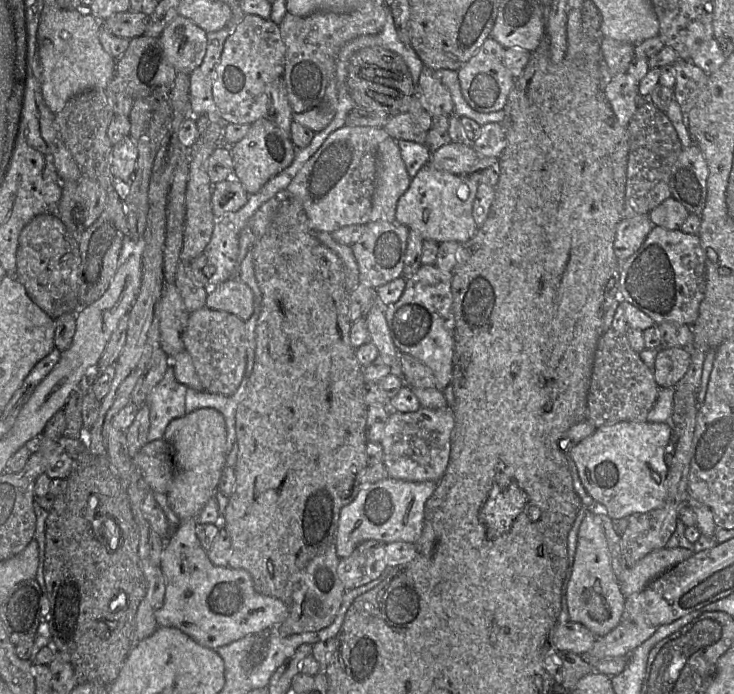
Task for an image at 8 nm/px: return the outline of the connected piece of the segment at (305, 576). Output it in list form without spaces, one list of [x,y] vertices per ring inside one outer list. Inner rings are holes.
[[[334,542],[325,552],[314,557],[300,571],[300,581],[293,585],[288,615],[280,625],[275,627],[282,636],[318,631],[333,623],[342,604],[344,593],[346,592],[346,588],[339,578],[337,571],[339,561],[340,558],[336,553]]]

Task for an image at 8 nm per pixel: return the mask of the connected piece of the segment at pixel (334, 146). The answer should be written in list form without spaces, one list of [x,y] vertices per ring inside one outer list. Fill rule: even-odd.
[[[347,126],[332,132],[315,154],[302,166],[287,186],[286,194],[302,204],[313,232],[334,231],[350,225],[365,226],[370,222],[372,198],[376,184],[376,155],[381,142],[389,137],[383,127]]]

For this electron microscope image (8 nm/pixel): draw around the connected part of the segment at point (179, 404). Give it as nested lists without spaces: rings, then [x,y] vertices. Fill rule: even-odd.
[[[170,365],[163,379],[151,390],[144,403],[150,409],[148,442],[163,439],[168,424],[186,415],[187,390],[186,385],[176,380],[174,368]]]

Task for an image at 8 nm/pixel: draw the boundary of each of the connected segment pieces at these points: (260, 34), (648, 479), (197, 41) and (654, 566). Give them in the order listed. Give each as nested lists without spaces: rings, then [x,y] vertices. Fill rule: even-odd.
[[[245,15],[226,39],[212,86],[214,102],[228,124],[252,124],[266,118],[272,84],[282,78],[286,46],[279,25],[257,15]]]
[[[619,422],[602,426],[575,445],[569,452],[580,481],[586,492],[605,507],[605,513],[613,520],[642,514],[664,505],[667,494],[667,475],[669,466],[665,462],[665,453],[672,443],[672,428],[669,423],[657,422]]]
[[[180,15],[163,30],[160,42],[175,70],[187,75],[203,62],[208,43],[205,30]]]
[[[660,548],[647,554],[625,573],[620,581],[625,596],[642,591],[655,578],[692,557],[695,551],[685,548]]]

